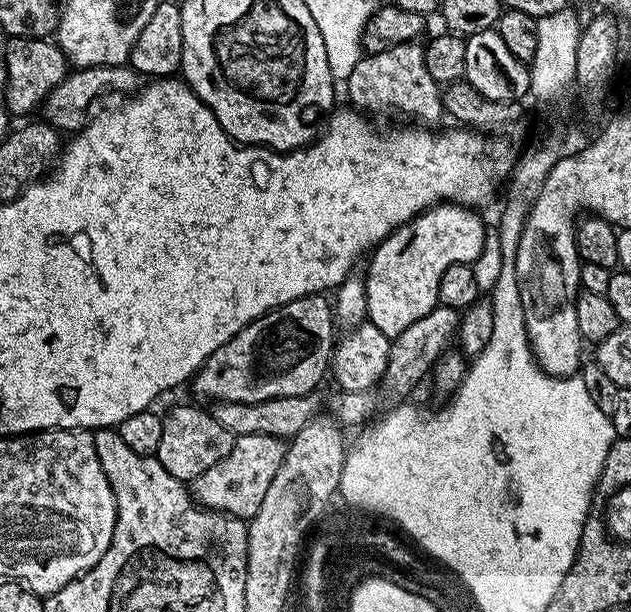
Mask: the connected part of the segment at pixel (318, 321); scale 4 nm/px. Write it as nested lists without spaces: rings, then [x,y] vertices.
[[[323,293],[318,295],[306,295],[300,299],[289,301],[285,305],[275,308],[273,311],[266,311],[260,319],[254,319],[252,323],[245,325],[245,329],[241,329],[236,335],[229,337],[229,341],[225,341],[225,345],[221,345],[221,349],[217,349],[213,352],[213,354],[200,365],[199,370],[196,371],[193,376],[195,391],[199,395],[204,395],[207,401],[218,401],[221,403],[228,403],[229,401],[256,403],[257,401],[269,401],[273,397],[297,397],[298,395],[312,394],[312,392],[316,390],[315,386],[322,381],[323,374],[328,374],[329,364],[333,358],[333,348],[337,342],[335,327],[337,328],[337,320],[333,314],[332,300]]]

